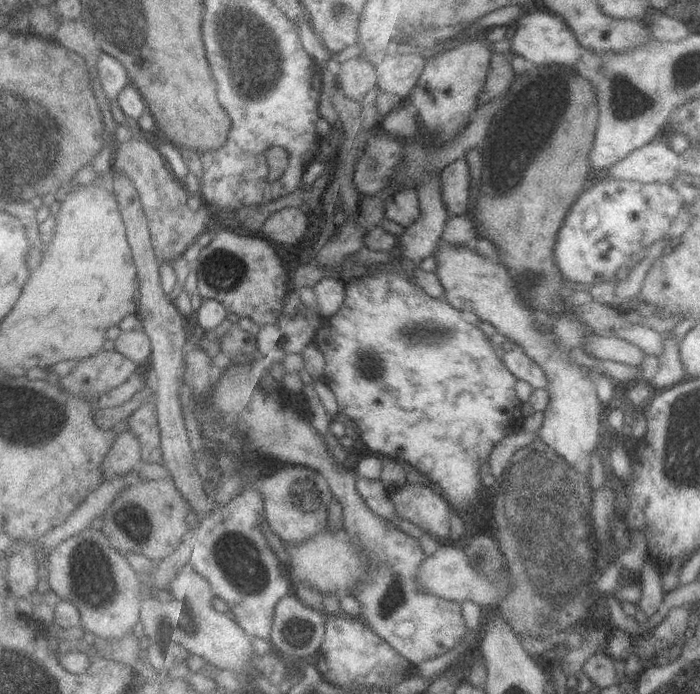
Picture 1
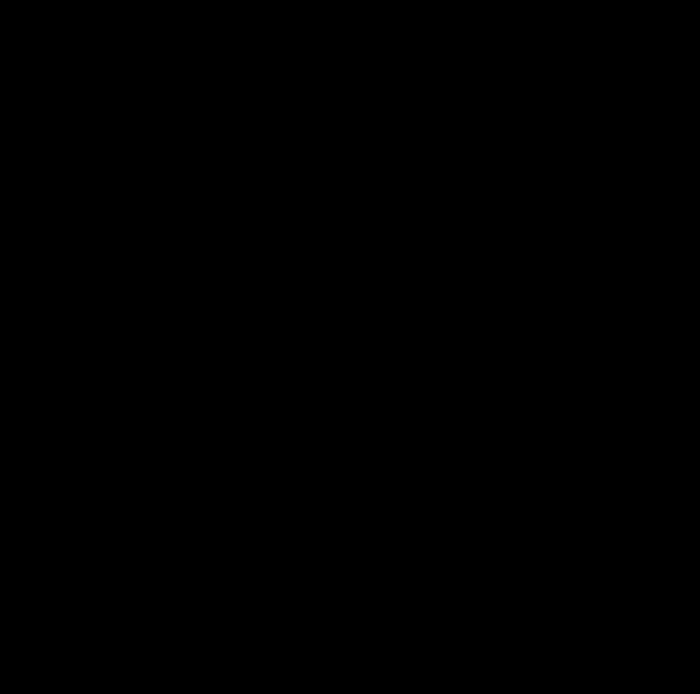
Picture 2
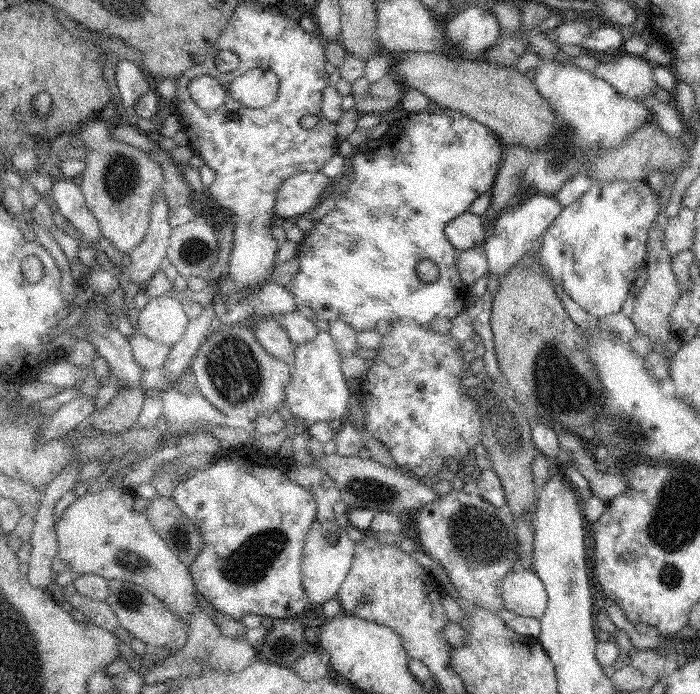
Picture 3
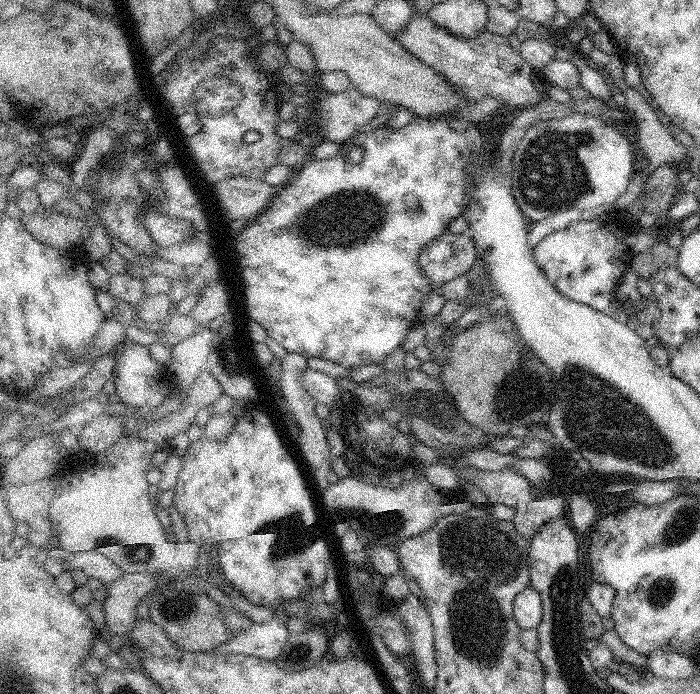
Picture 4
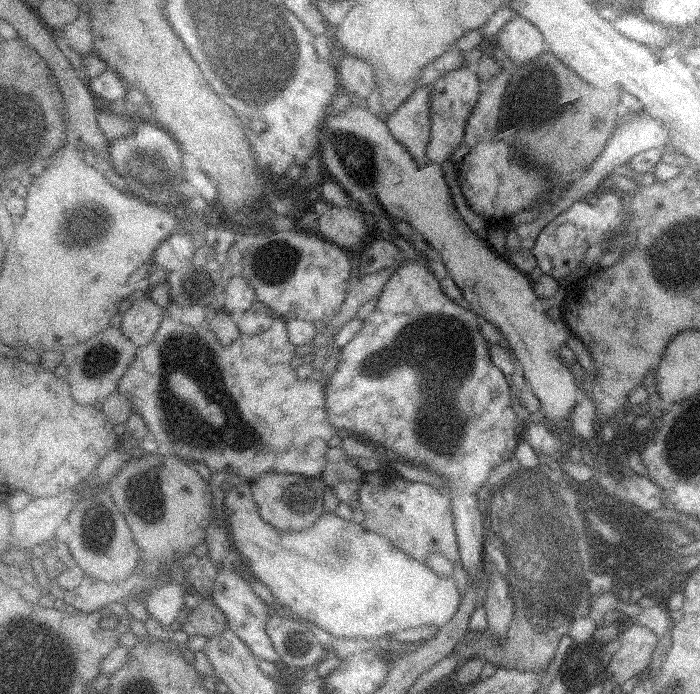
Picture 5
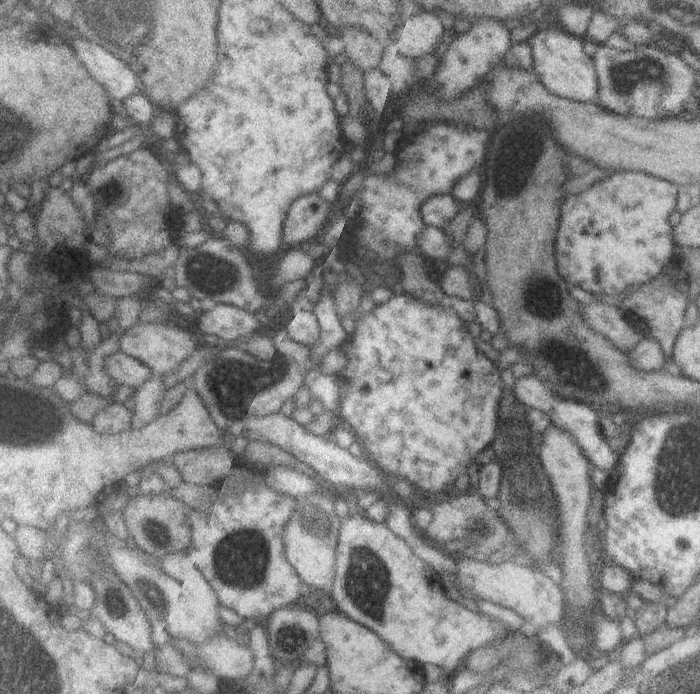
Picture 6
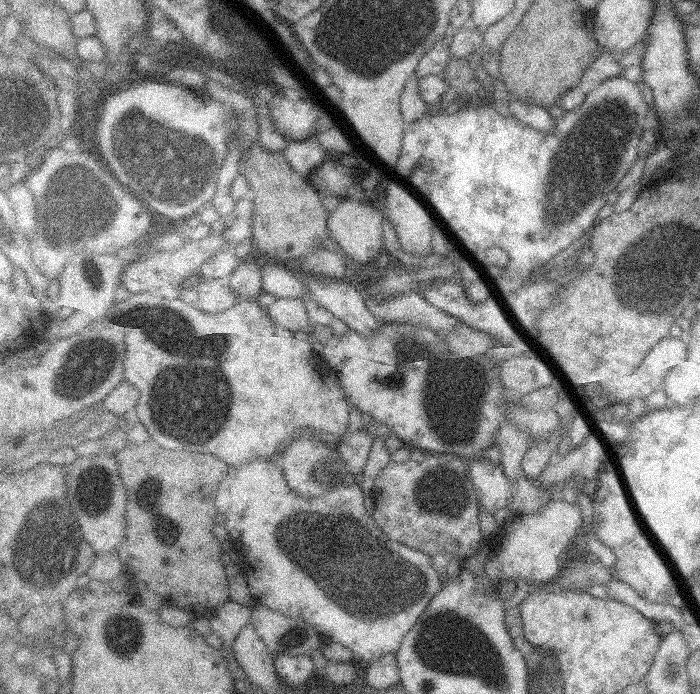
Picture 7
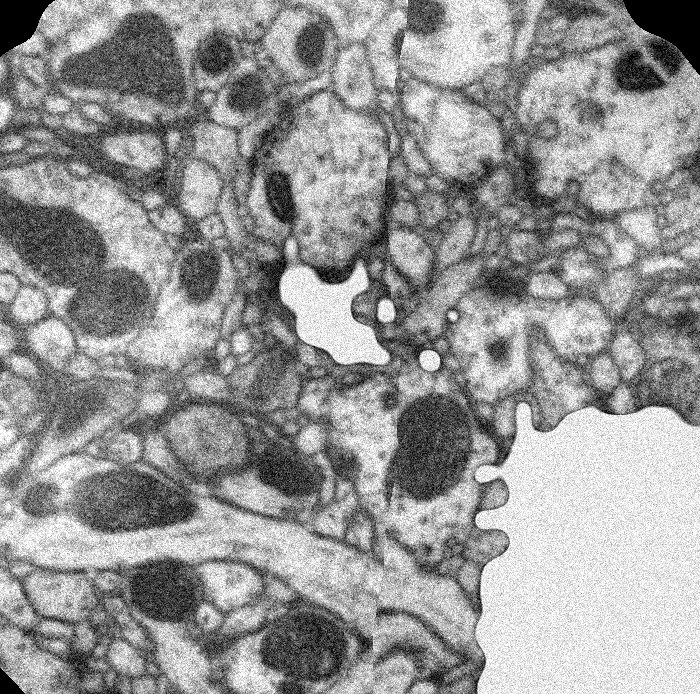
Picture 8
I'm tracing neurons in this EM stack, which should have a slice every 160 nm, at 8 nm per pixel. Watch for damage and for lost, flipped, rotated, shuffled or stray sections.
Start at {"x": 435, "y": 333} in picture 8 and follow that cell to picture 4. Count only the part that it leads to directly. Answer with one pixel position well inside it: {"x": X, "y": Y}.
{"x": 218, "y": 299}

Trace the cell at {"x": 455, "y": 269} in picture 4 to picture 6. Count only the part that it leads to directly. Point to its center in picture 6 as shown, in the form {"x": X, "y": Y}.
{"x": 438, "y": 212}

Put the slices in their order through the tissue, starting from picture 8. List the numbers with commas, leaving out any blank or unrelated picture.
8, 4, 3, 6, 1, 5, 7

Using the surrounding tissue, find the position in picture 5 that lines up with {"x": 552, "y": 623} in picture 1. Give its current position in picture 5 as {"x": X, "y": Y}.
{"x": 549, "y": 627}

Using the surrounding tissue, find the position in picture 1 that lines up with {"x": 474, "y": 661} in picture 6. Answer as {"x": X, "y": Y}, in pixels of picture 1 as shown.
{"x": 476, "y": 661}

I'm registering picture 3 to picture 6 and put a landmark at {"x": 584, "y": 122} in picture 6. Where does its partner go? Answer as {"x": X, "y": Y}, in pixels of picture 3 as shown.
{"x": 578, "y": 125}

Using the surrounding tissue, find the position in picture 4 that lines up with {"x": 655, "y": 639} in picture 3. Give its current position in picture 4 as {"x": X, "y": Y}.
{"x": 644, "y": 644}

